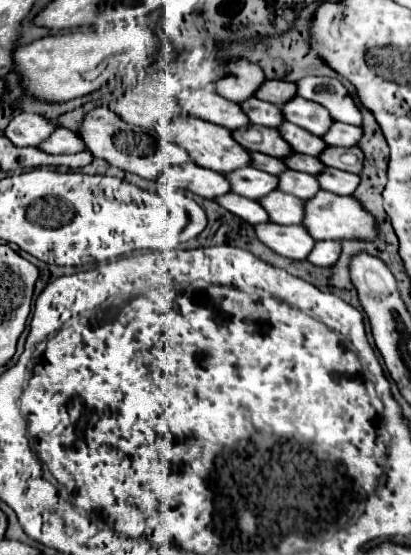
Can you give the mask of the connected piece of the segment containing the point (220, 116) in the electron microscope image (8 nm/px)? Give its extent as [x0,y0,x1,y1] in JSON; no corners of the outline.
[177,89,249,131]

